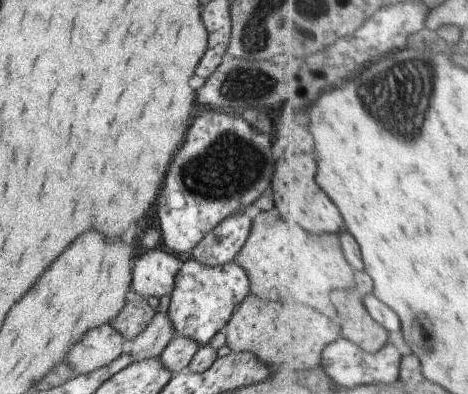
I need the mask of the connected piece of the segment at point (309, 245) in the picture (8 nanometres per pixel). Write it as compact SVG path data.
M252 210L249 235L233 260L245 271L248 283L251 285L259 277L259 285L257 285L259 291L271 297L264 299L265 301L283 301L281 299L283 295L297 295L297 301L301 301L301 305L313 305L313 309L321 309L321 313L337 313L337 301L333 301L333 293L337 293L337 289L351 289L355 285L355 271L349 265L347 257L343 255L339 235L309 233L296 219L291 223L285 222L275 210Z

